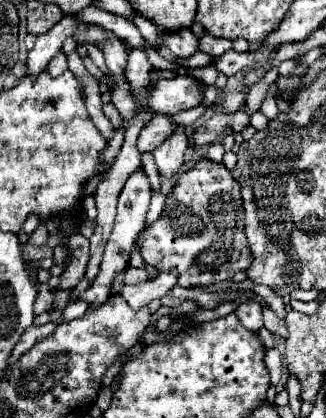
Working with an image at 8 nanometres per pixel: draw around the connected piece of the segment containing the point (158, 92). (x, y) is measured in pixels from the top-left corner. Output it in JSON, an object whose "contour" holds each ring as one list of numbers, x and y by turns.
{"contour":[[176,76,174,80,158,78,148,84,148,98,144,98,144,106,152,116,166,114,174,116,182,110,190,110,202,102,196,80,190,76]]}

